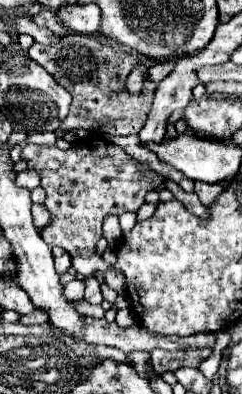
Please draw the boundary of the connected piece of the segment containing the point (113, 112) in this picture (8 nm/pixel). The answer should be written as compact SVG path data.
M71 33L63 37L59 43L53 43L51 47L33 43L33 47L29 49L29 57L37 61L41 67L45 67L51 75L81 75L81 91L69 89L73 95L73 103L71 103L69 115L61 123L63 131L73 131L73 129L97 131L99 129L99 133L109 133L109 135L131 135L141 131L153 103L155 83L149 81L149 75L147 75L141 93L131 95L125 89L125 81L129 73L139 65L139 59L135 55L115 49L111 45L105 45L97 41L95 37Z

